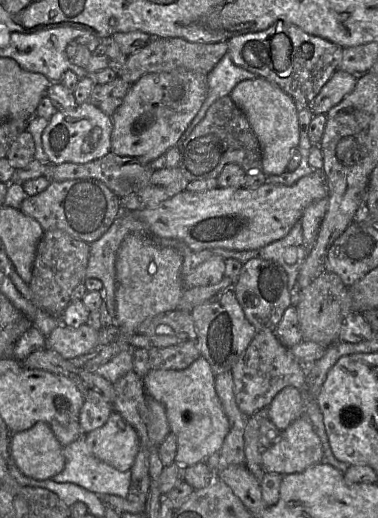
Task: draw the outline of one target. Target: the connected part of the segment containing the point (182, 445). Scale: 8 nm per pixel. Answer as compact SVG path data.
M203 356L183 370L151 370L143 380L146 395L163 405L171 433L176 436L174 462L183 467L206 462L221 448L229 431L229 422L215 390L215 375Z

